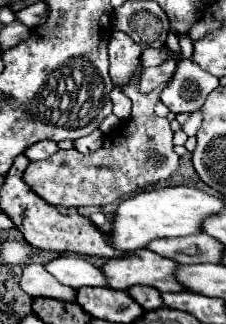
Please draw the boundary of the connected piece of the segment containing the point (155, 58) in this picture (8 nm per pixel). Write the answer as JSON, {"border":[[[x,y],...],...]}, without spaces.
{"border":[[[163,46],[163,48],[145,48],[143,50],[143,54],[141,54],[141,62],[143,62],[143,66],[147,68],[147,66],[159,66],[159,64],[163,64],[167,58],[179,58],[181,54],[177,52],[171,52],[167,46]]]}

